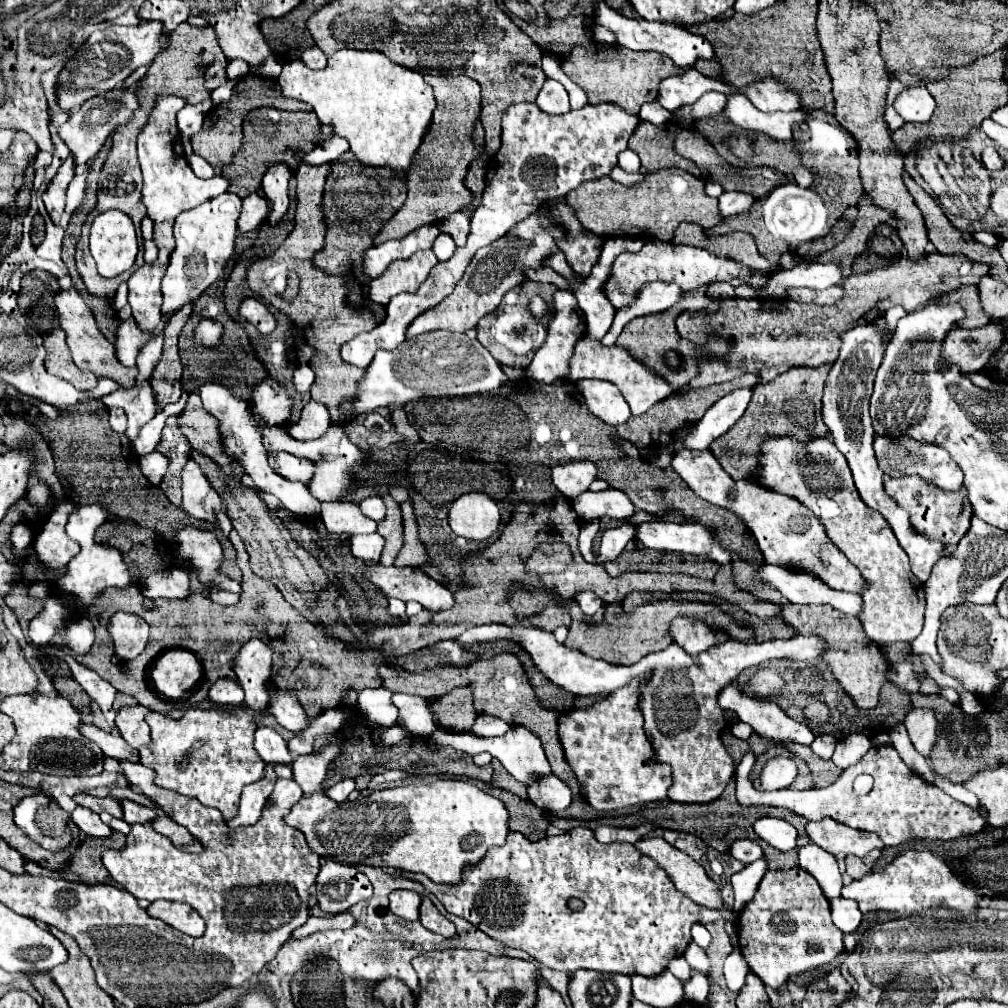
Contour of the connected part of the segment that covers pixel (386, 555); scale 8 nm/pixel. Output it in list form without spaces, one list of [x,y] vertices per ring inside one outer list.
[[[387,513],[386,517],[377,522],[377,532],[386,539],[382,551],[382,565],[392,565],[400,547],[402,547],[403,525],[401,513]]]

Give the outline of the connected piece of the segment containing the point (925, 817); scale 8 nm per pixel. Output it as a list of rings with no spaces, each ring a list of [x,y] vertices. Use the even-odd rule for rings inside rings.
[[[892,745],[872,747],[860,763],[846,769],[832,785],[824,789],[780,789],[780,791],[758,791],[750,781],[752,771],[752,753],[740,761],[736,769],[736,797],[742,805],[778,805],[788,807],[790,811],[806,817],[808,821],[822,821],[826,817],[844,823],[852,829],[876,833],[884,845],[900,845],[908,839],[958,839],[962,835],[978,833],[986,821],[988,811],[978,805],[976,809],[954,801],[950,795],[942,793],[938,787],[918,777],[908,765],[900,759],[898,751]],[[870,773],[874,777],[874,789],[866,797],[858,797],[852,789],[852,783],[858,775]]]

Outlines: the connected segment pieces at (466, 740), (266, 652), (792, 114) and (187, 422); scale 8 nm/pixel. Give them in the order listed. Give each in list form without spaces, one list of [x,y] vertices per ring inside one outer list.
[[[512,727],[506,735],[502,737],[478,737],[478,735],[472,735],[472,733],[454,733],[454,731],[444,731],[444,729],[436,729],[432,735],[434,743],[438,743],[440,747],[450,747],[450,749],[458,749],[458,751],[464,751],[464,753],[470,753],[470,755],[476,755],[476,753],[482,753],[482,751],[488,751],[492,757],[496,757],[504,769],[514,777],[518,779],[520,783],[524,785],[530,785],[532,783],[532,777],[534,775],[540,775],[540,777],[546,777],[550,775],[550,765],[548,765],[548,759],[544,755],[544,749],[542,749],[542,743],[536,735],[532,735],[530,731],[526,731],[524,727]]]
[[[258,637],[242,645],[238,657],[234,659],[234,671],[246,693],[244,705],[260,715],[268,715],[270,707],[270,693],[266,687],[270,679],[270,665],[272,649]]]
[[[740,93],[727,95],[724,113],[732,125],[752,133],[764,133],[774,141],[792,139],[794,125],[799,125],[807,119],[807,113],[802,110],[762,113]]]
[[[198,393],[188,395],[186,409],[178,413],[178,427],[194,451],[208,455],[216,463],[228,463],[230,461],[230,457],[220,447],[218,425],[202,409],[202,401],[200,401]]]

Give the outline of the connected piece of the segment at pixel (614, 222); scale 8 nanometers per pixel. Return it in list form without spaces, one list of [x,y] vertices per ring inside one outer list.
[[[658,169],[654,173],[646,173],[636,185],[622,185],[606,175],[602,179],[582,183],[570,191],[564,201],[576,211],[578,221],[586,229],[604,237],[636,235],[642,239],[672,241],[672,235],[682,221],[698,223],[704,229],[712,229],[722,223],[718,199],[704,193],[702,179],[696,179],[682,169]]]

